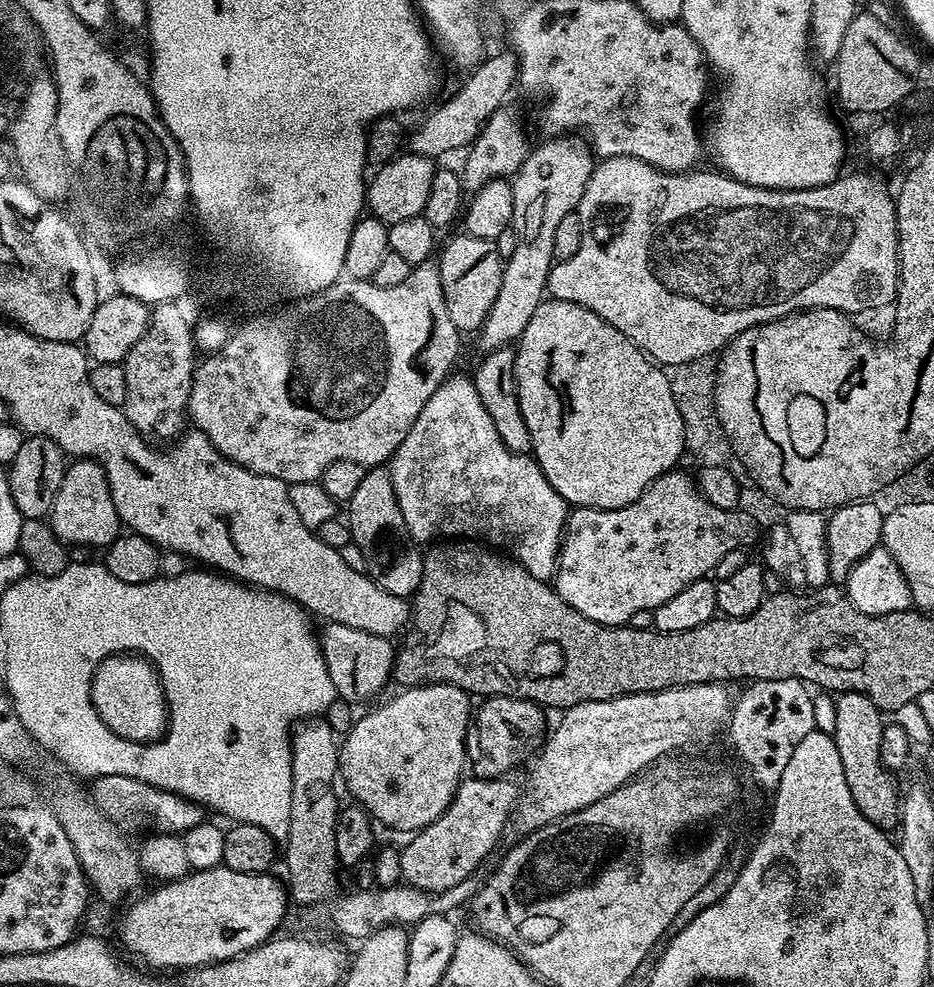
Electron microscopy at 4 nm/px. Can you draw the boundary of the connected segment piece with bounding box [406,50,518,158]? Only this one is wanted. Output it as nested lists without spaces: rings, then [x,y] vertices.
[[[511,51],[496,52],[489,55],[487,58],[480,61],[475,68],[467,73],[468,76],[464,80],[464,85],[449,98],[445,104],[440,104],[416,129],[411,129],[410,135],[407,137],[406,144],[415,155],[430,156],[433,158],[440,158],[443,152],[456,152],[467,149],[472,141],[480,135],[480,131],[486,126],[486,122],[502,107],[505,107],[508,95],[512,92],[512,84],[517,83],[518,80],[518,65],[516,63],[515,55]]]

